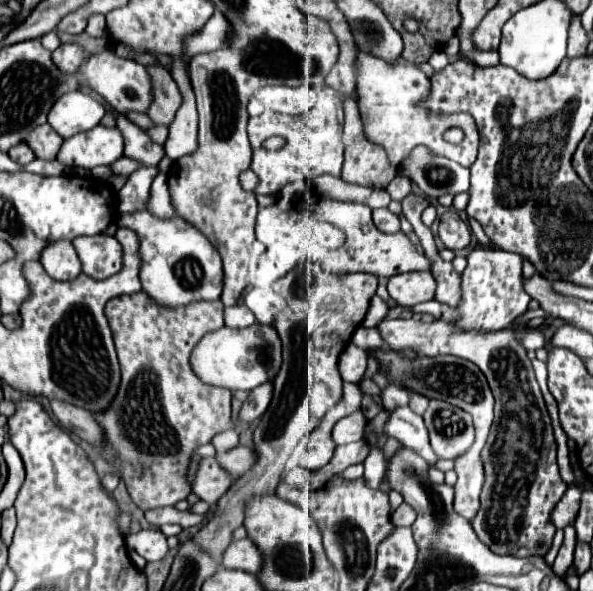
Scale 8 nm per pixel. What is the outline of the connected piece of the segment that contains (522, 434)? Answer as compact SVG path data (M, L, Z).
M384 319L376 329L390 349L414 345L414 349L422 349L422 355L426 357L454 355L468 359L482 369L496 397L496 417L482 449L486 485L482 487L482 507L472 521L472 527L484 545L490 545L496 553L514 557L546 555L556 533L554 525L550 525L550 509L554 509L554 501L566 491L566 483L556 465L550 415L524 347L510 331L454 333L450 323L440 319L432 323L416 319Z

